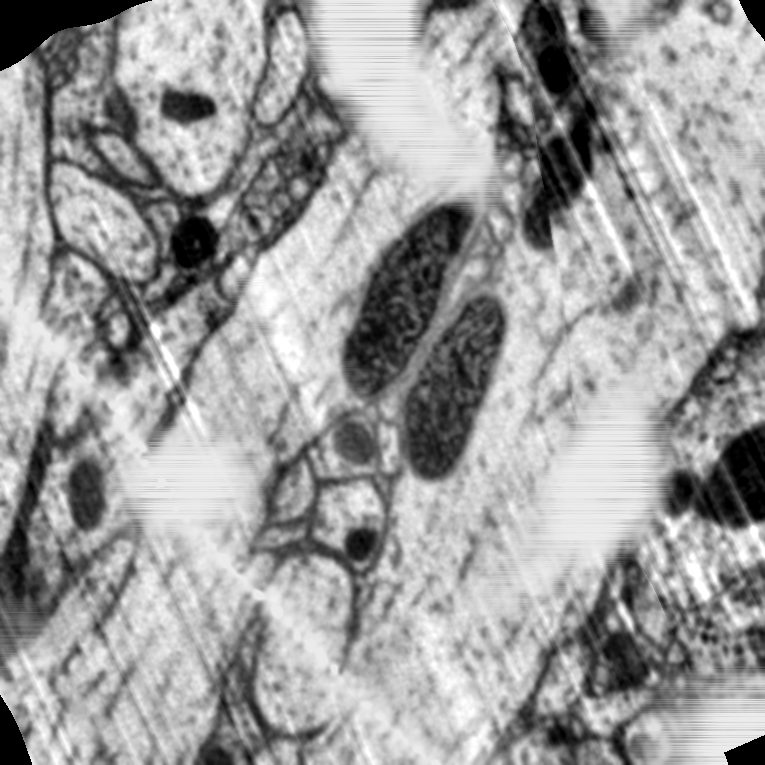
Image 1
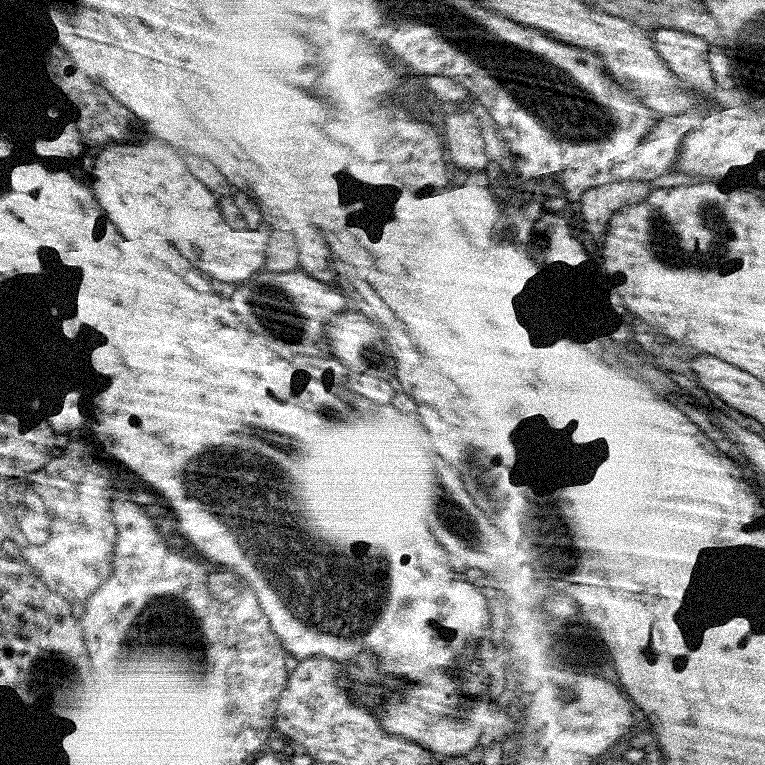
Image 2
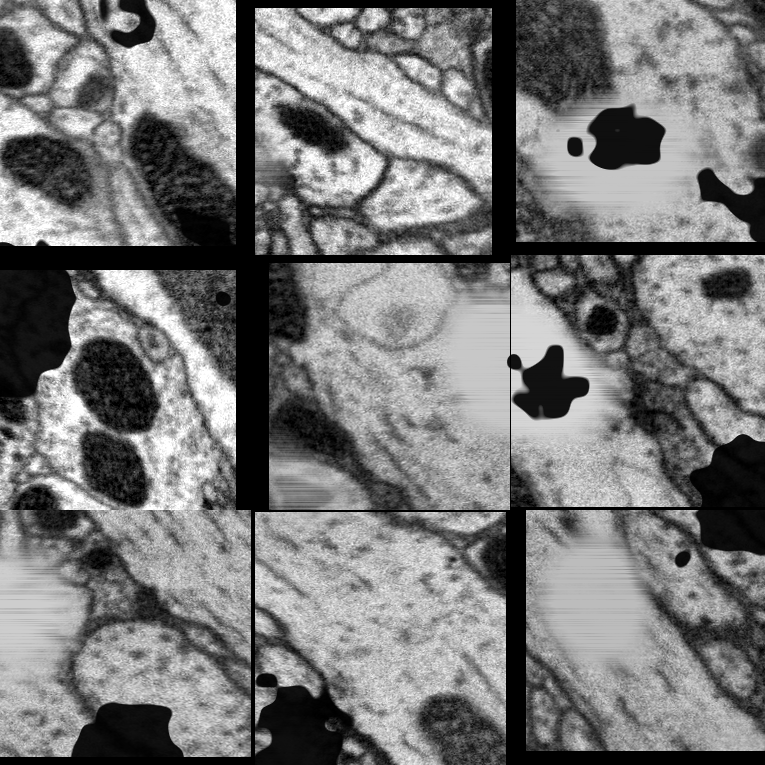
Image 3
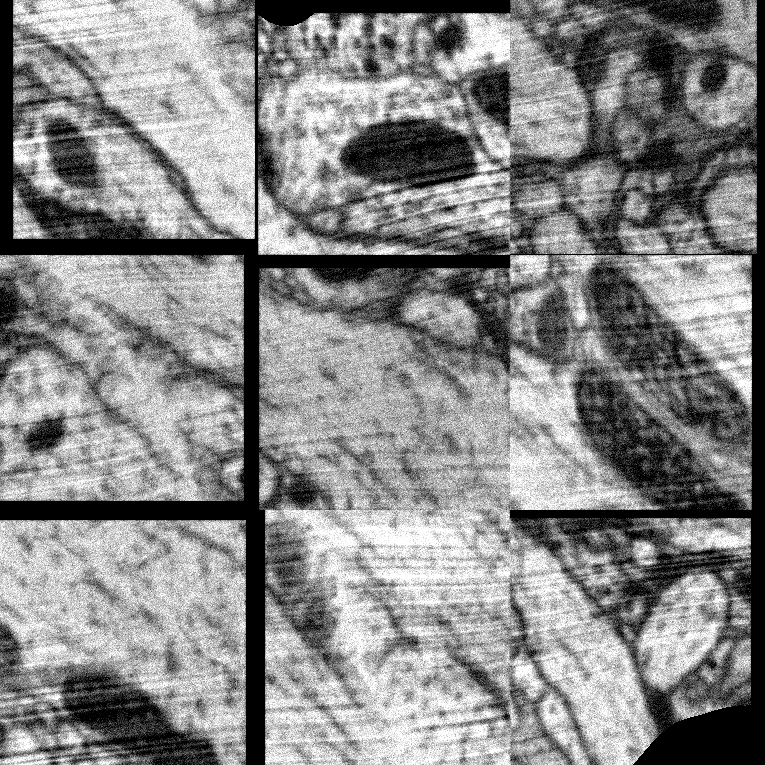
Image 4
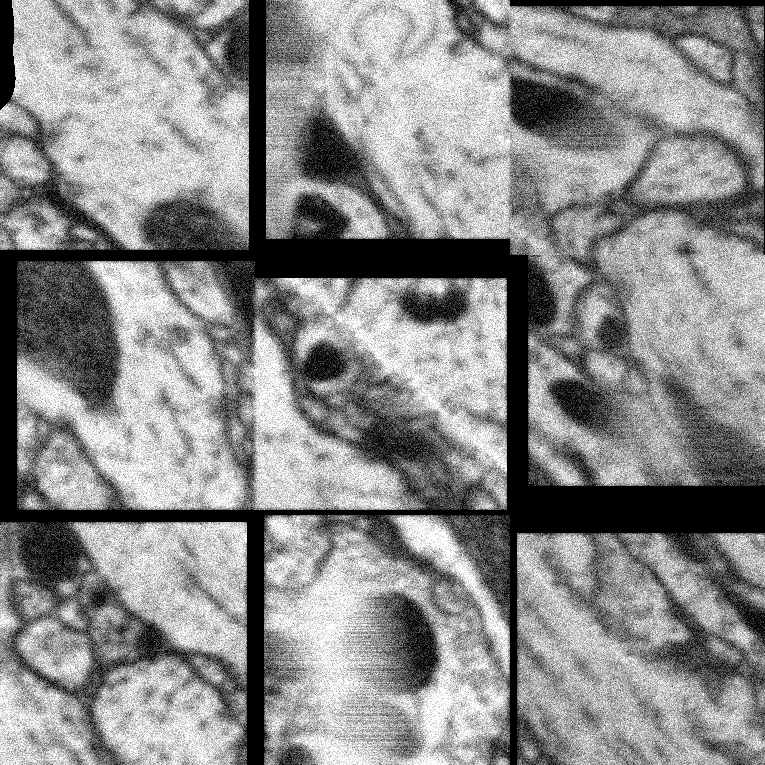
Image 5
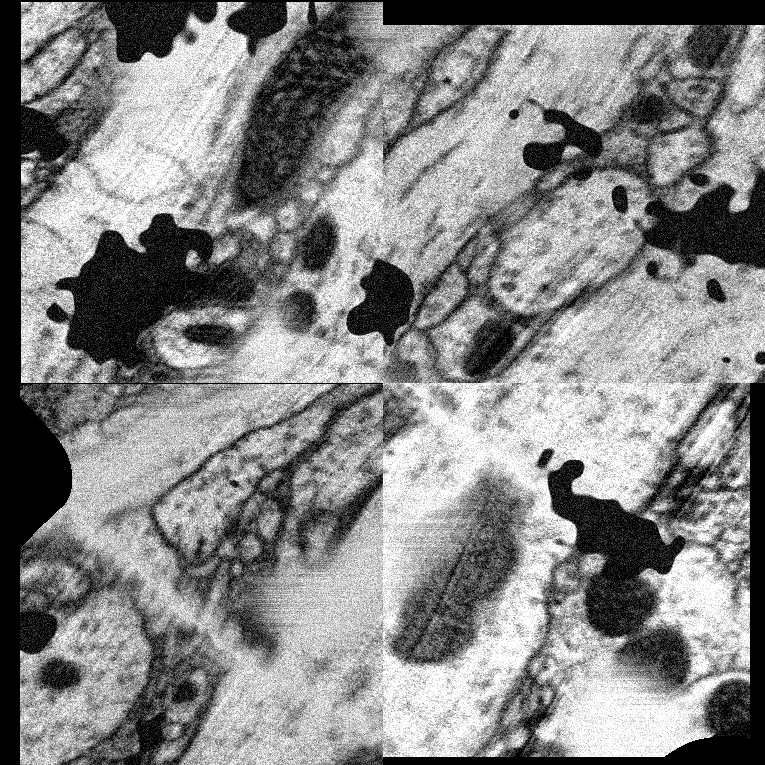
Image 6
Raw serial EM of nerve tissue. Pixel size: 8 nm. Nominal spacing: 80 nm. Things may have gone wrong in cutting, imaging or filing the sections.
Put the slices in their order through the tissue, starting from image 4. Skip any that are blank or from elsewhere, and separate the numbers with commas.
4, 1, 6, 3, 5, 2

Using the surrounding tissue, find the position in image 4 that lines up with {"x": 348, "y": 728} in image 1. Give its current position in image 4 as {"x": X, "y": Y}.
{"x": 443, "y": 628}

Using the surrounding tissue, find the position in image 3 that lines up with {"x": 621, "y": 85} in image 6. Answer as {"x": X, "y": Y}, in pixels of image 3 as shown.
{"x": 134, "y": 540}

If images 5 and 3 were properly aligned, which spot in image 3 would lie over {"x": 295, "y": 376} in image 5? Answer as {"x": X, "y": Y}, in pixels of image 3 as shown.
{"x": 576, "y": 332}

